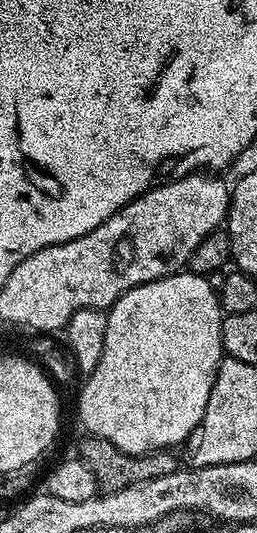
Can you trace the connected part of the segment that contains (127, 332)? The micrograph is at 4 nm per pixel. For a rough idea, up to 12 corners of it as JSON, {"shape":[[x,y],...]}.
{"shape":[[203,274],[107,311],[80,422],[127,454],[187,443],[225,357]]}

